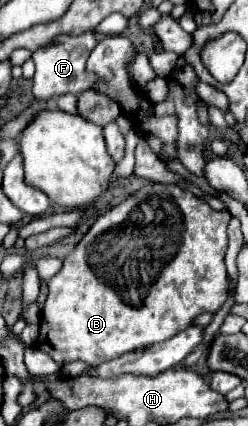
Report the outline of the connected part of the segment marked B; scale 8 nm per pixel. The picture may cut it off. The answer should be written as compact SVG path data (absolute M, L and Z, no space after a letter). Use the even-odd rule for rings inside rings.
M157 183L145 185L135 195L127 197L121 205L117 205L111 211L107 211L105 215L101 215L93 223L93 227L87 231L87 235L81 239L81 243L67 255L61 271L49 281L49 295L45 299L43 311L41 311L41 315L43 315L41 329L45 329L47 343L55 351L45 351L45 353L49 353L53 357L53 361L61 367L67 363L73 363L73 361L83 361L87 365L99 365L101 361L115 359L137 347L147 347L147 345L153 345L153 343L159 343L159 341L165 341L165 339L177 335L181 329L187 329L191 325L191 321L201 313L217 313L223 307L223 303L227 301L227 293L229 293L229 273L227 273L225 261L223 261L225 251L227 251L227 225L229 225L229 211L215 211L207 203L203 203L199 197L195 197L191 191L185 191L177 185L157 185Z

